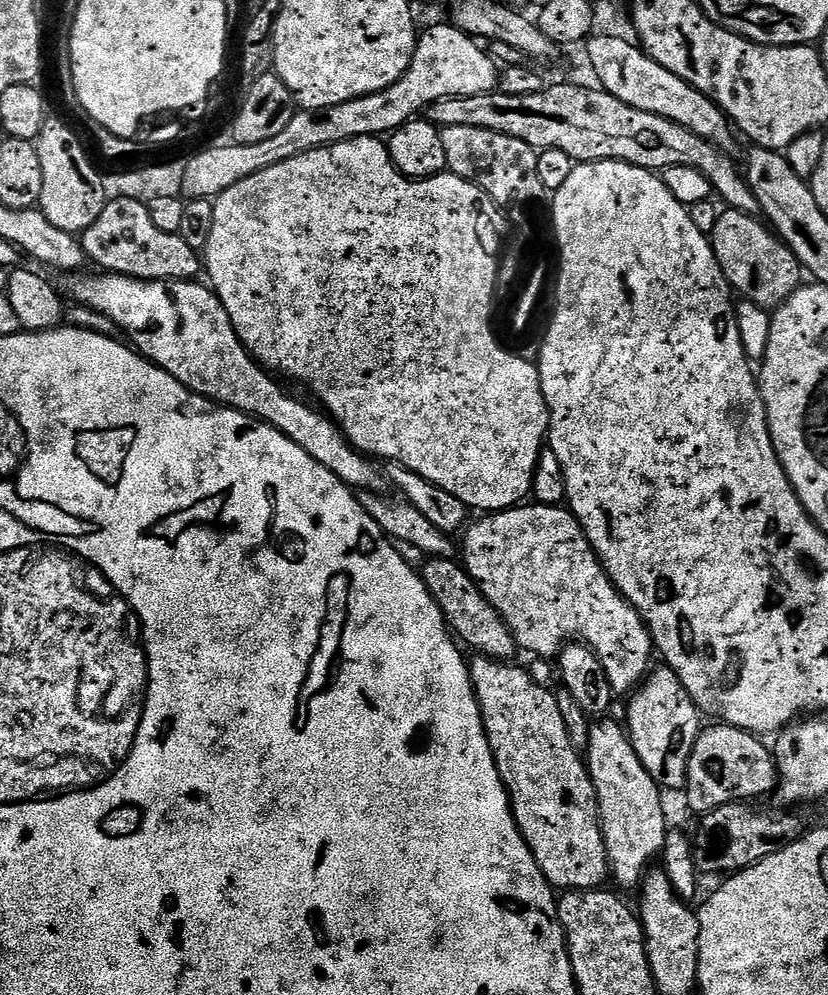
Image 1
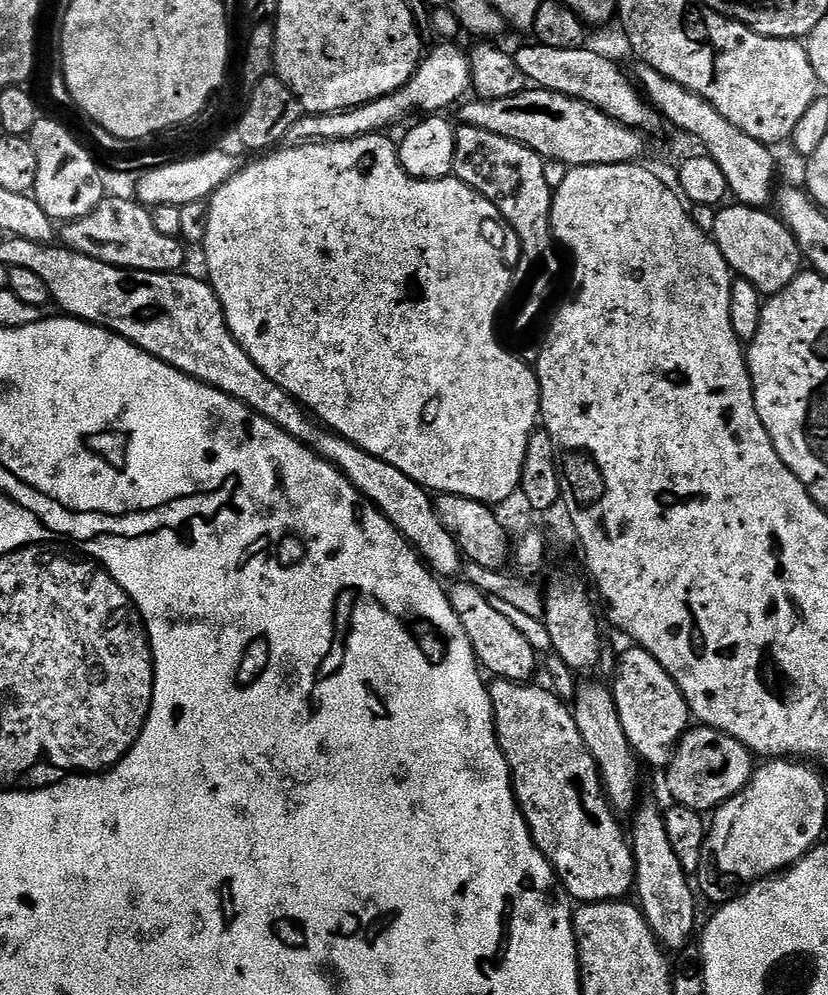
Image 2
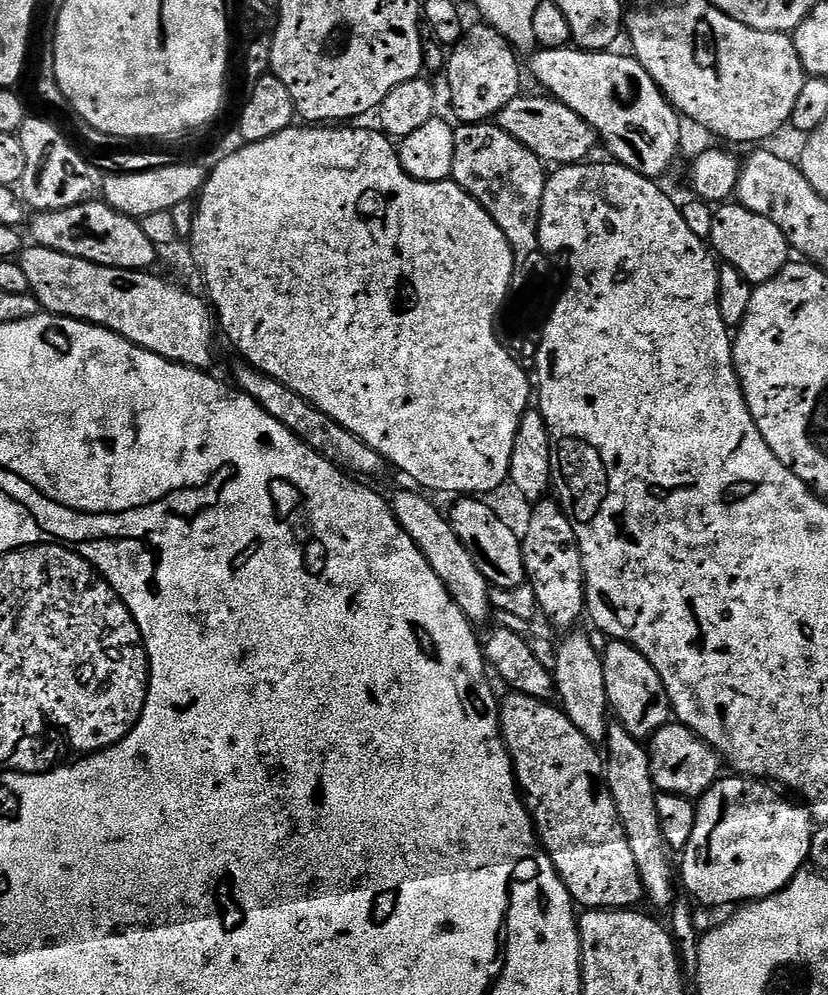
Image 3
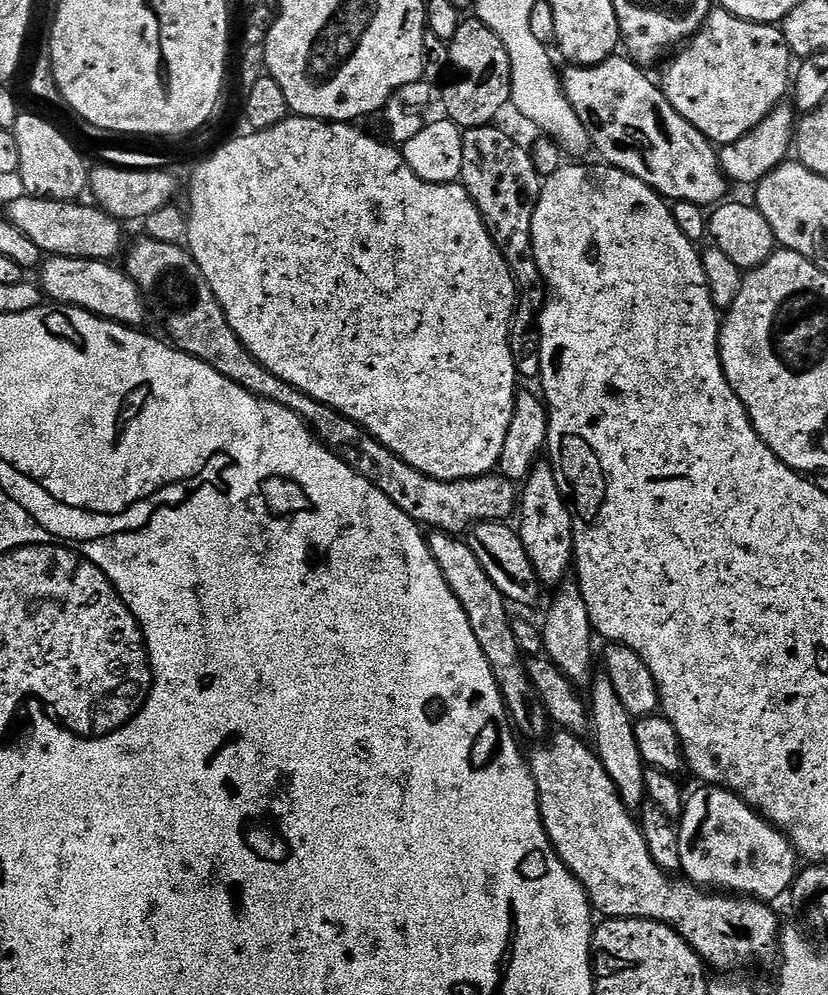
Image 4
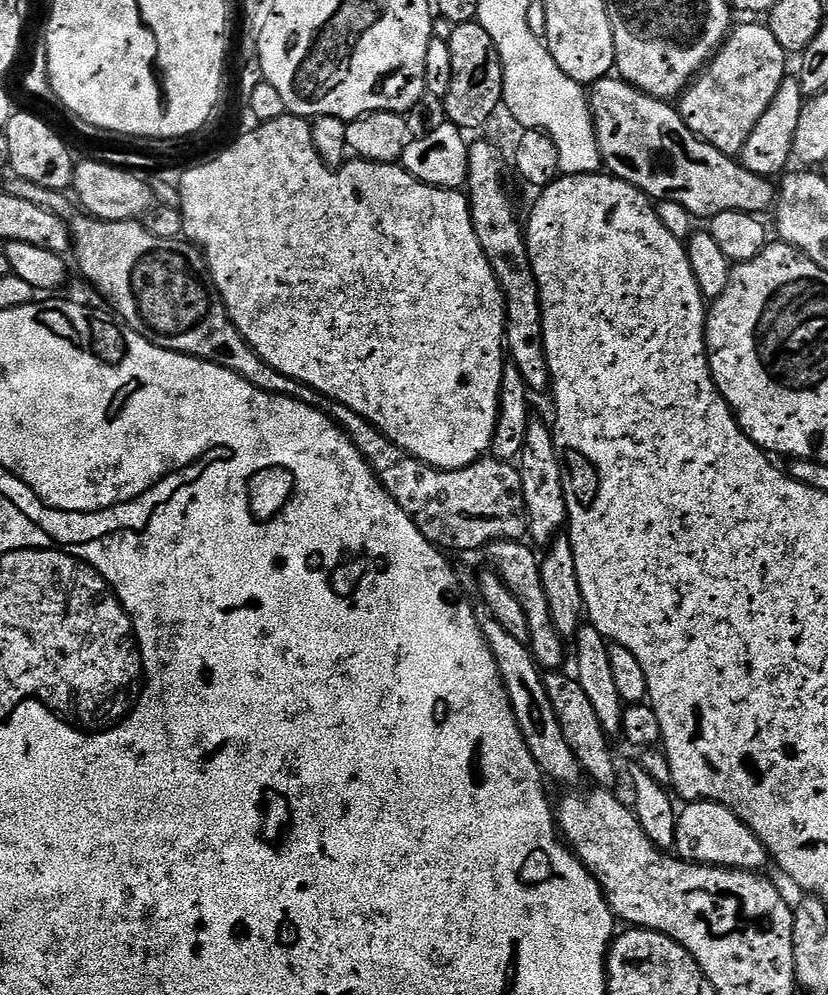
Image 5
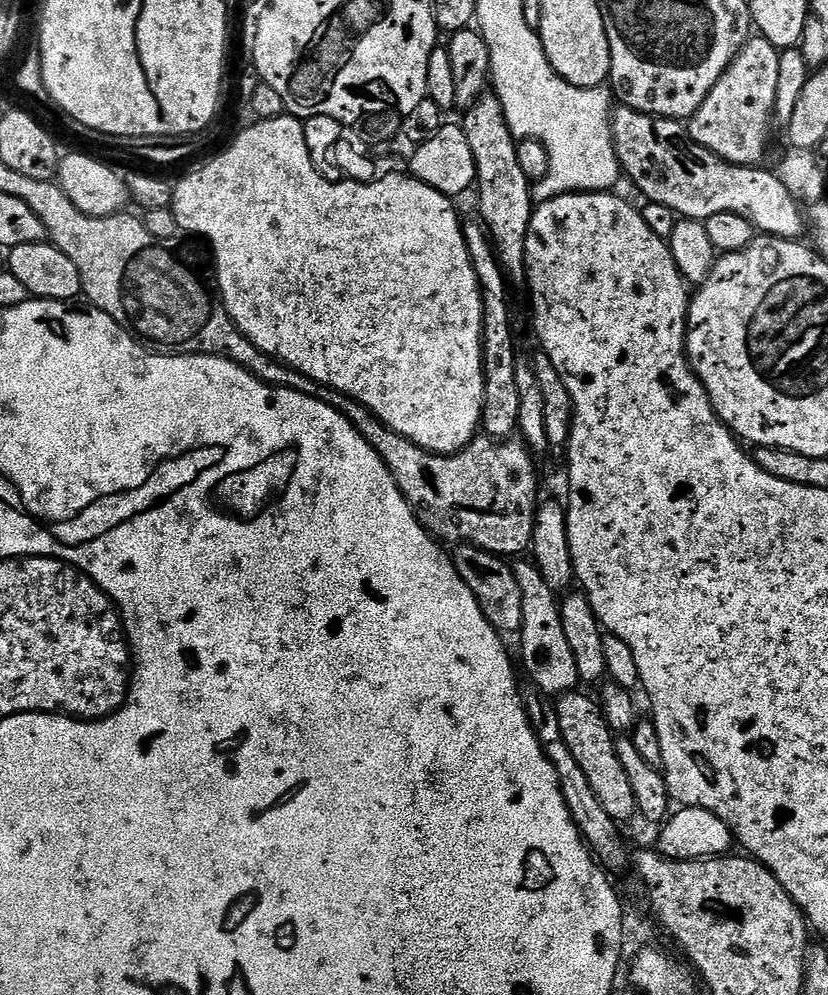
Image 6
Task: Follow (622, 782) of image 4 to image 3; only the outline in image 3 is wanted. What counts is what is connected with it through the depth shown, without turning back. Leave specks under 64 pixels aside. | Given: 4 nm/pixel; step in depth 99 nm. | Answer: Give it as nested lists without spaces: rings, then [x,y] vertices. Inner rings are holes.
[[[612,722],[608,725],[606,741],[606,783],[616,803],[624,836],[630,842],[634,860],[644,883],[647,903],[656,908],[671,909],[677,899],[676,884],[672,881],[672,860],[670,849],[659,821],[656,779],[647,747],[624,729],[623,724]]]

